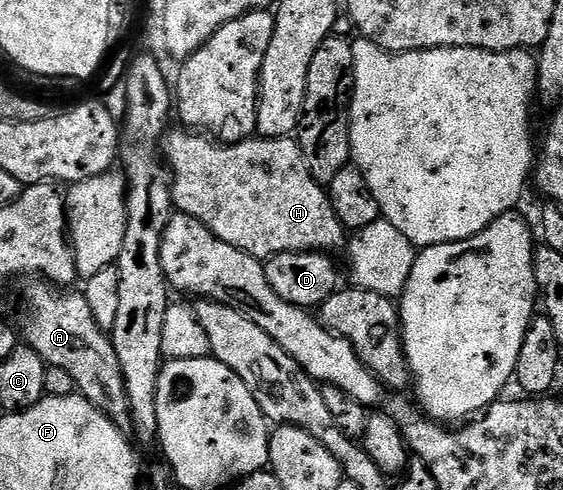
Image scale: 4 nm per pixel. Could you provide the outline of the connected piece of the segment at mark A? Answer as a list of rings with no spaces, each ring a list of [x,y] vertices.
[[[48,279],[30,281],[33,282],[26,287],[25,297],[33,310],[25,321],[24,344],[34,349],[46,366],[63,367],[63,371],[71,371],[71,379],[75,379],[80,396],[108,415],[122,431],[132,430],[127,383],[123,377],[123,367],[115,355],[113,338],[99,327],[84,292],[54,285]]]

